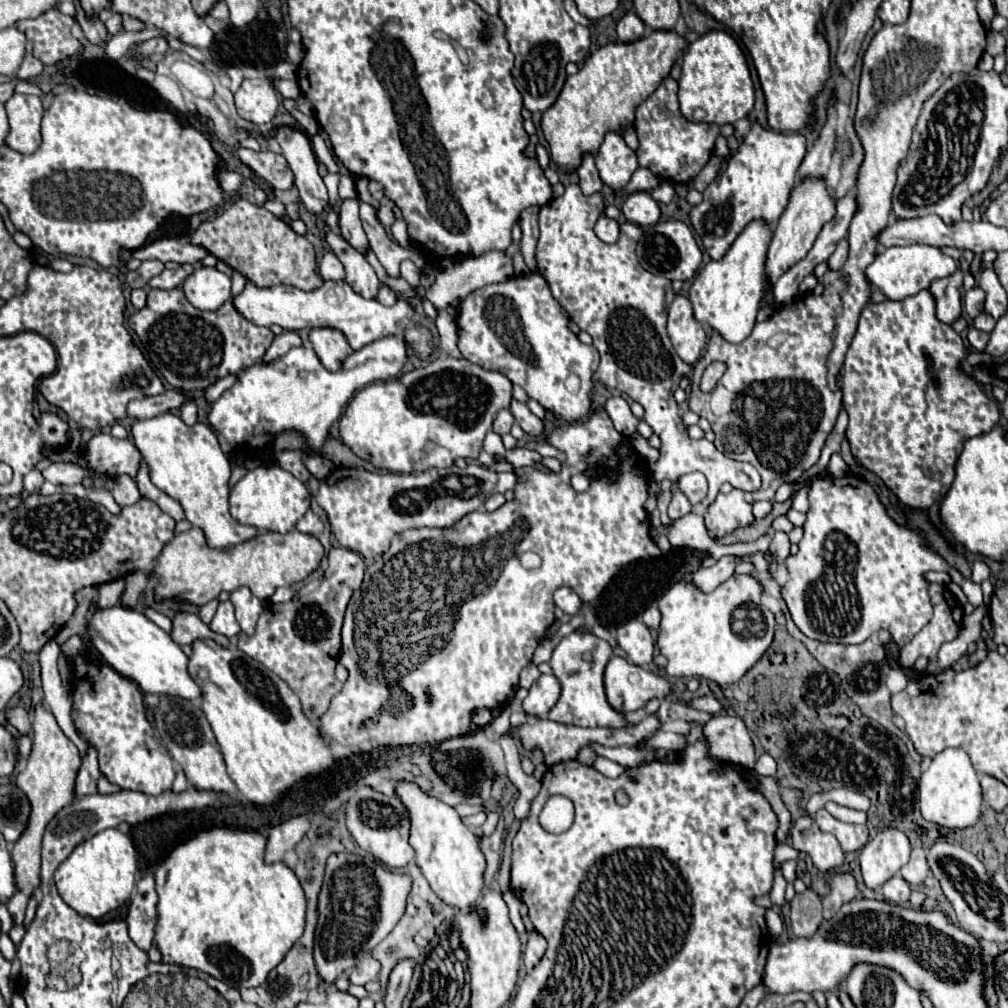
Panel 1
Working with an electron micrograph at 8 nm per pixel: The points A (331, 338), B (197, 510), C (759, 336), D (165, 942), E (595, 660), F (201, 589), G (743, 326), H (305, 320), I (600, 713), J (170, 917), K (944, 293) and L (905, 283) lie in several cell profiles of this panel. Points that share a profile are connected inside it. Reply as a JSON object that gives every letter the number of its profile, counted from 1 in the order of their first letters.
{"A":1,"B":2,"C":3,"D":4,"E":5,"F":6,"G":7,"H":8,"I":5,"J":4,"K":9,"L":10}

